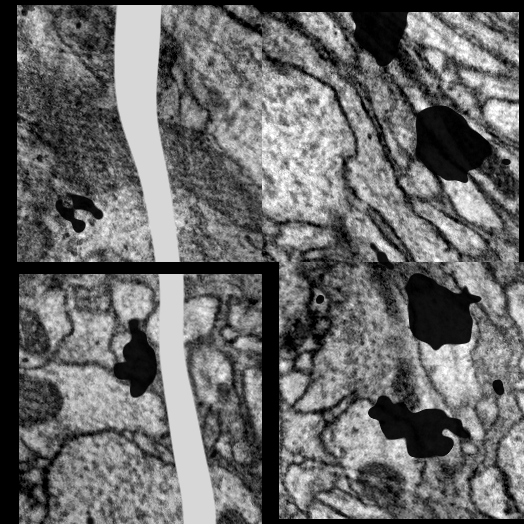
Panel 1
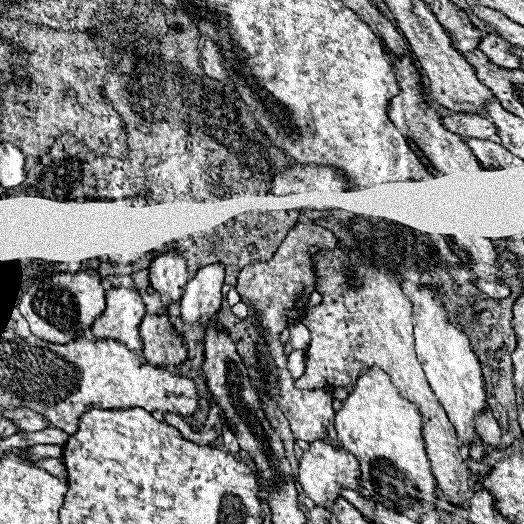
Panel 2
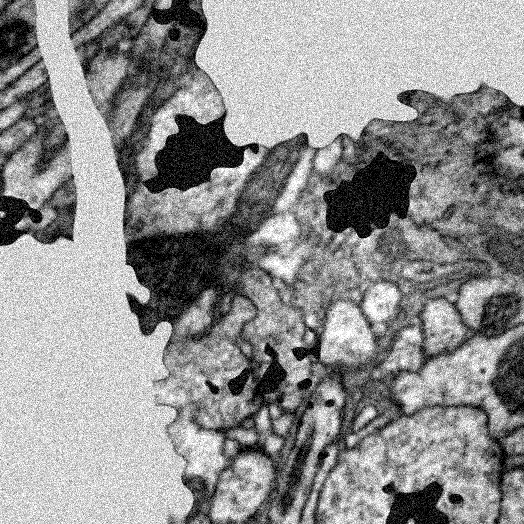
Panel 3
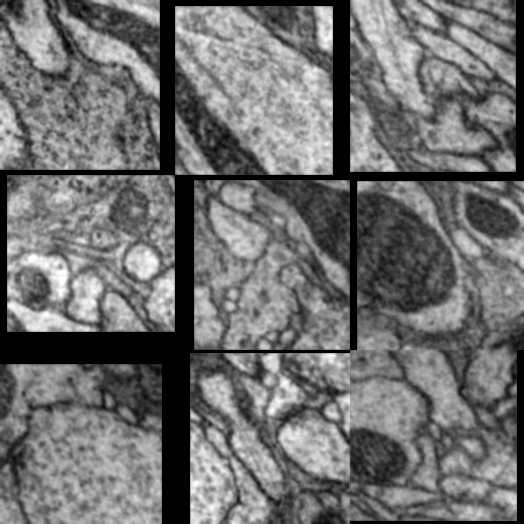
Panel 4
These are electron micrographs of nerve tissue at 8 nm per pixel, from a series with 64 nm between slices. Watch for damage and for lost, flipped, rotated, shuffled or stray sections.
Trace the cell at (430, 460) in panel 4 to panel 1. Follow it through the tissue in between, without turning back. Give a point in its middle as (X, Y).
(371, 351)

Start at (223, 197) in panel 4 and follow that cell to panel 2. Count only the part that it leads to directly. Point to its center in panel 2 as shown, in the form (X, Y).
(296, 184)

